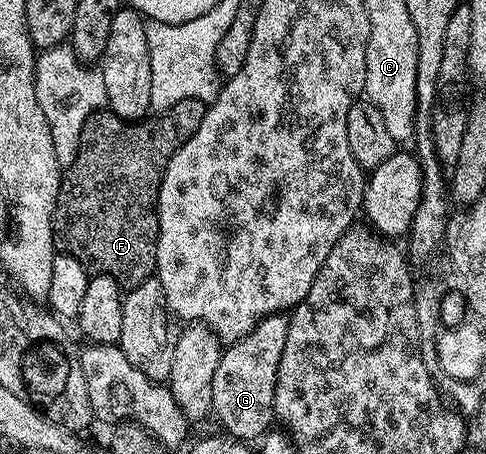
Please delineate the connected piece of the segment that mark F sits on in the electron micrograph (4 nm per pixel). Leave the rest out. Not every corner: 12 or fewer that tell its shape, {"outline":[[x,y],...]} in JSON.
{"outline":[[202,99],[86,117],[53,237],[90,275],[154,277],[165,169]]}

